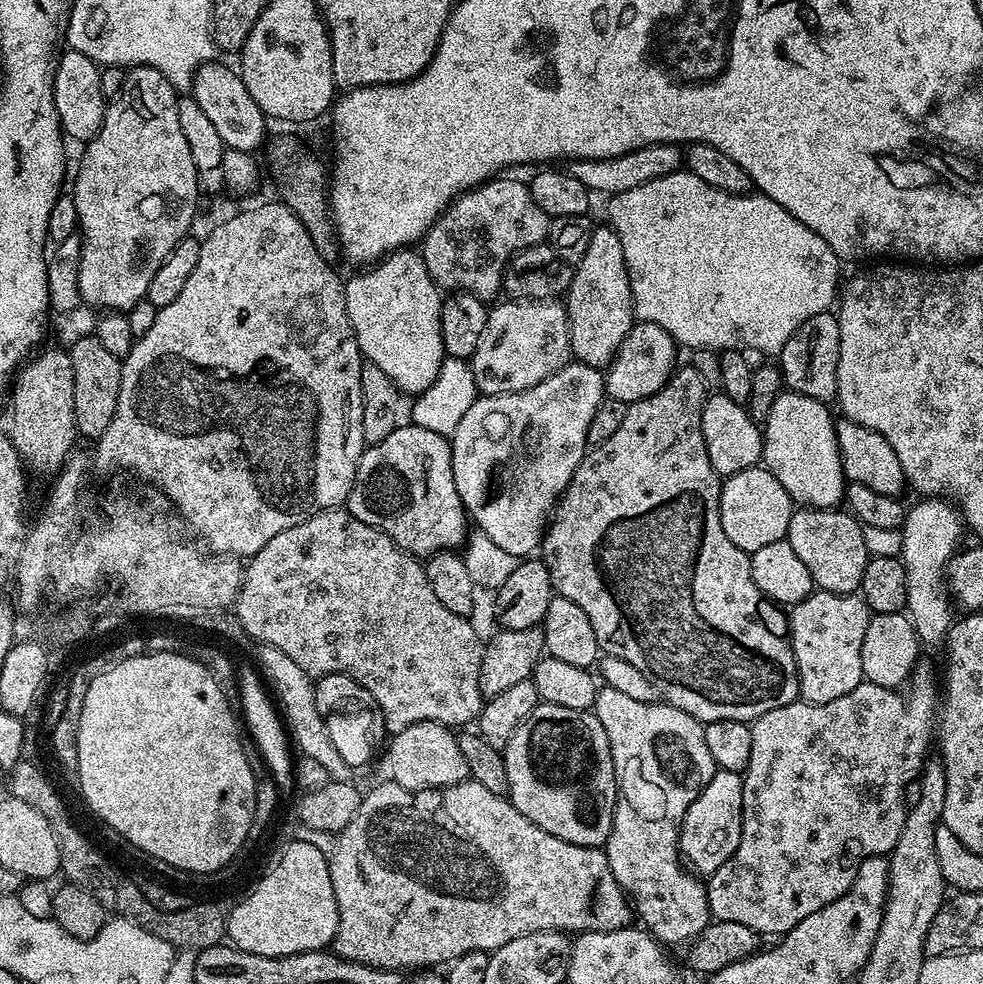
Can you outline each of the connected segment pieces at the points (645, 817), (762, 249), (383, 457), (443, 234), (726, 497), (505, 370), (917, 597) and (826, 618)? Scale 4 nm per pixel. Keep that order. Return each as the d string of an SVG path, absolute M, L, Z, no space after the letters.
M607 686L597 691L594 711L610 742L618 793L612 829L608 835L608 843L603 847L604 853L608 855L608 869L634 901L639 919L640 916L644 919L643 927L661 945L687 945L700 936L710 923L705 881L685 867L680 854L680 827L686 810L690 802L700 796L700 791L712 781L713 774L718 770L714 758L710 758L710 749L706 746L704 724L690 714L678 710L673 704L638 702L635 698L622 694L622 690Z
M681 170L674 174L666 174L662 178L654 178L650 182L642 182L642 186L634 186L634 190L622 190L622 194L611 197L608 203L607 223L618 234L618 242L622 242L622 254L626 258L628 277L630 278L630 290L632 291L632 307L634 316L640 322L654 322L654 326L662 326L666 334L670 334L676 340L677 345L686 346L685 349L715 348L717 350L747 350L752 352L772 352L778 354L782 346L806 322L806 318L814 318L814 314L822 314L833 307L838 296L840 280L840 257L826 246L810 226L802 226L790 210L778 206L770 197L763 194L737 194L735 192L723 192L714 186L706 186L702 178L694 173Z
M411 422L401 423L388 437L382 438L382 442L365 447L360 461L356 463L356 477L346 507L354 518L366 522L366 526L374 526L379 532L385 532L399 548L417 558L459 549L470 531L470 520L458 494L458 486L454 486L449 437L434 434L434 430L422 430L422 426Z
M493 178L480 187L471 188L469 192L456 197L424 235L422 255L426 262L426 270L437 288L447 290L449 293L469 292L479 300L491 301L491 296L501 295L504 269L508 267L508 261L522 249L547 241L550 217L544 213L542 206L538 206L538 202L534 202L527 183L523 179L521 181L500 179L504 178Z
M763 466L747 468L727 477L720 486L720 517L726 538L749 554L770 546L770 542L785 539L790 530L790 518L794 502L786 494L786 486L774 478L774 474Z
M513 299L507 303L489 311L486 330L470 361L476 391L485 396L530 390L563 368L572 356L568 310L563 303Z
M924 498L919 502L921 504L905 511L902 525L902 550L899 557L904 561L906 570L906 612L921 641L943 641L954 623L954 601L948 591L946 573L948 564L961 547L962 517L959 511L943 498Z
M813 591L802 602L791 605L788 617L788 638L792 642L792 653L798 670L799 699L805 704L825 704L850 694L864 680L862 674L862 638L866 638L869 618L868 605L859 595L834 594Z

